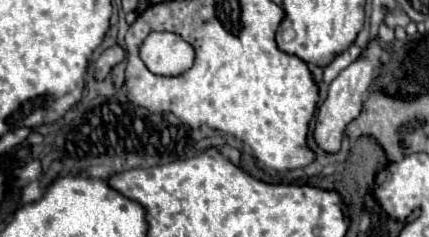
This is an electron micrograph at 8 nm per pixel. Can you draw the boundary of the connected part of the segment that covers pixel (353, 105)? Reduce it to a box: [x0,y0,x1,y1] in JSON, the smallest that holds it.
[314,37,382,151]

